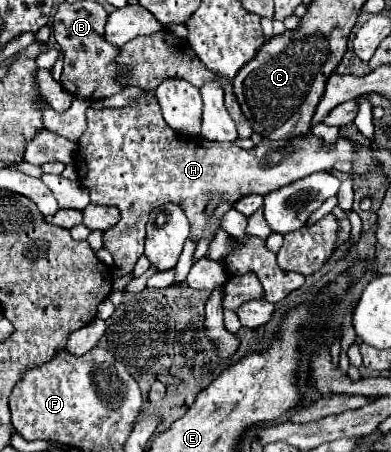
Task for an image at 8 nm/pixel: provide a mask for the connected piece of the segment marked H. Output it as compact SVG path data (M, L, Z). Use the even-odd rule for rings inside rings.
M147 89L137 99L131 99L125 107L117 107L117 109L109 107L103 111L95 111L91 107L87 109L87 131L79 139L75 167L79 173L79 183L89 189L91 203L115 205L121 211L121 221L111 231L103 233L103 247L113 255L113 267L117 269L113 277L123 277L133 271L137 259L141 257L147 217L155 207L161 207L165 203L175 203L183 207L191 223L191 239L199 243L205 237L205 225L211 221L211 215L215 213L219 203L227 201L233 205L247 195L265 197L267 193L277 191L279 187L285 187L315 171L333 169L335 161L353 161L355 155L357 155L355 143L345 137L339 137L333 149L327 149L323 141L315 135L307 135L301 141L299 139L287 139L287 141L263 139L257 147L243 149L243 147L237 147L235 143L215 143L203 137L179 135L163 121L155 91Z

